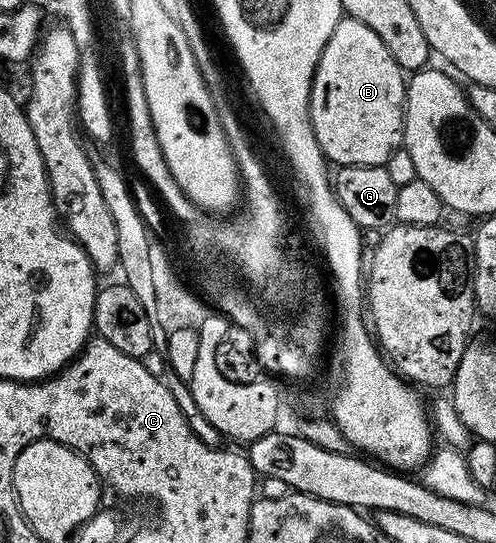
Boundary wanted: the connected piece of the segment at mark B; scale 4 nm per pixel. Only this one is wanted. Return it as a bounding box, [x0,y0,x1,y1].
[309,16,406,166]

